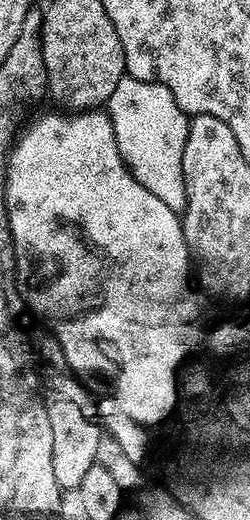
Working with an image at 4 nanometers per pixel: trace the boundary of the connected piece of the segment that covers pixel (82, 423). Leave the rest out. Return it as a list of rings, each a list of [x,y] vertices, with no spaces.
[[[60,371],[47,380],[47,391],[44,393],[47,419],[51,422],[51,467],[55,470],[55,482],[59,482],[62,490],[75,490],[79,482],[83,482],[87,470],[97,463],[103,428],[94,397],[86,385],[68,371]]]

